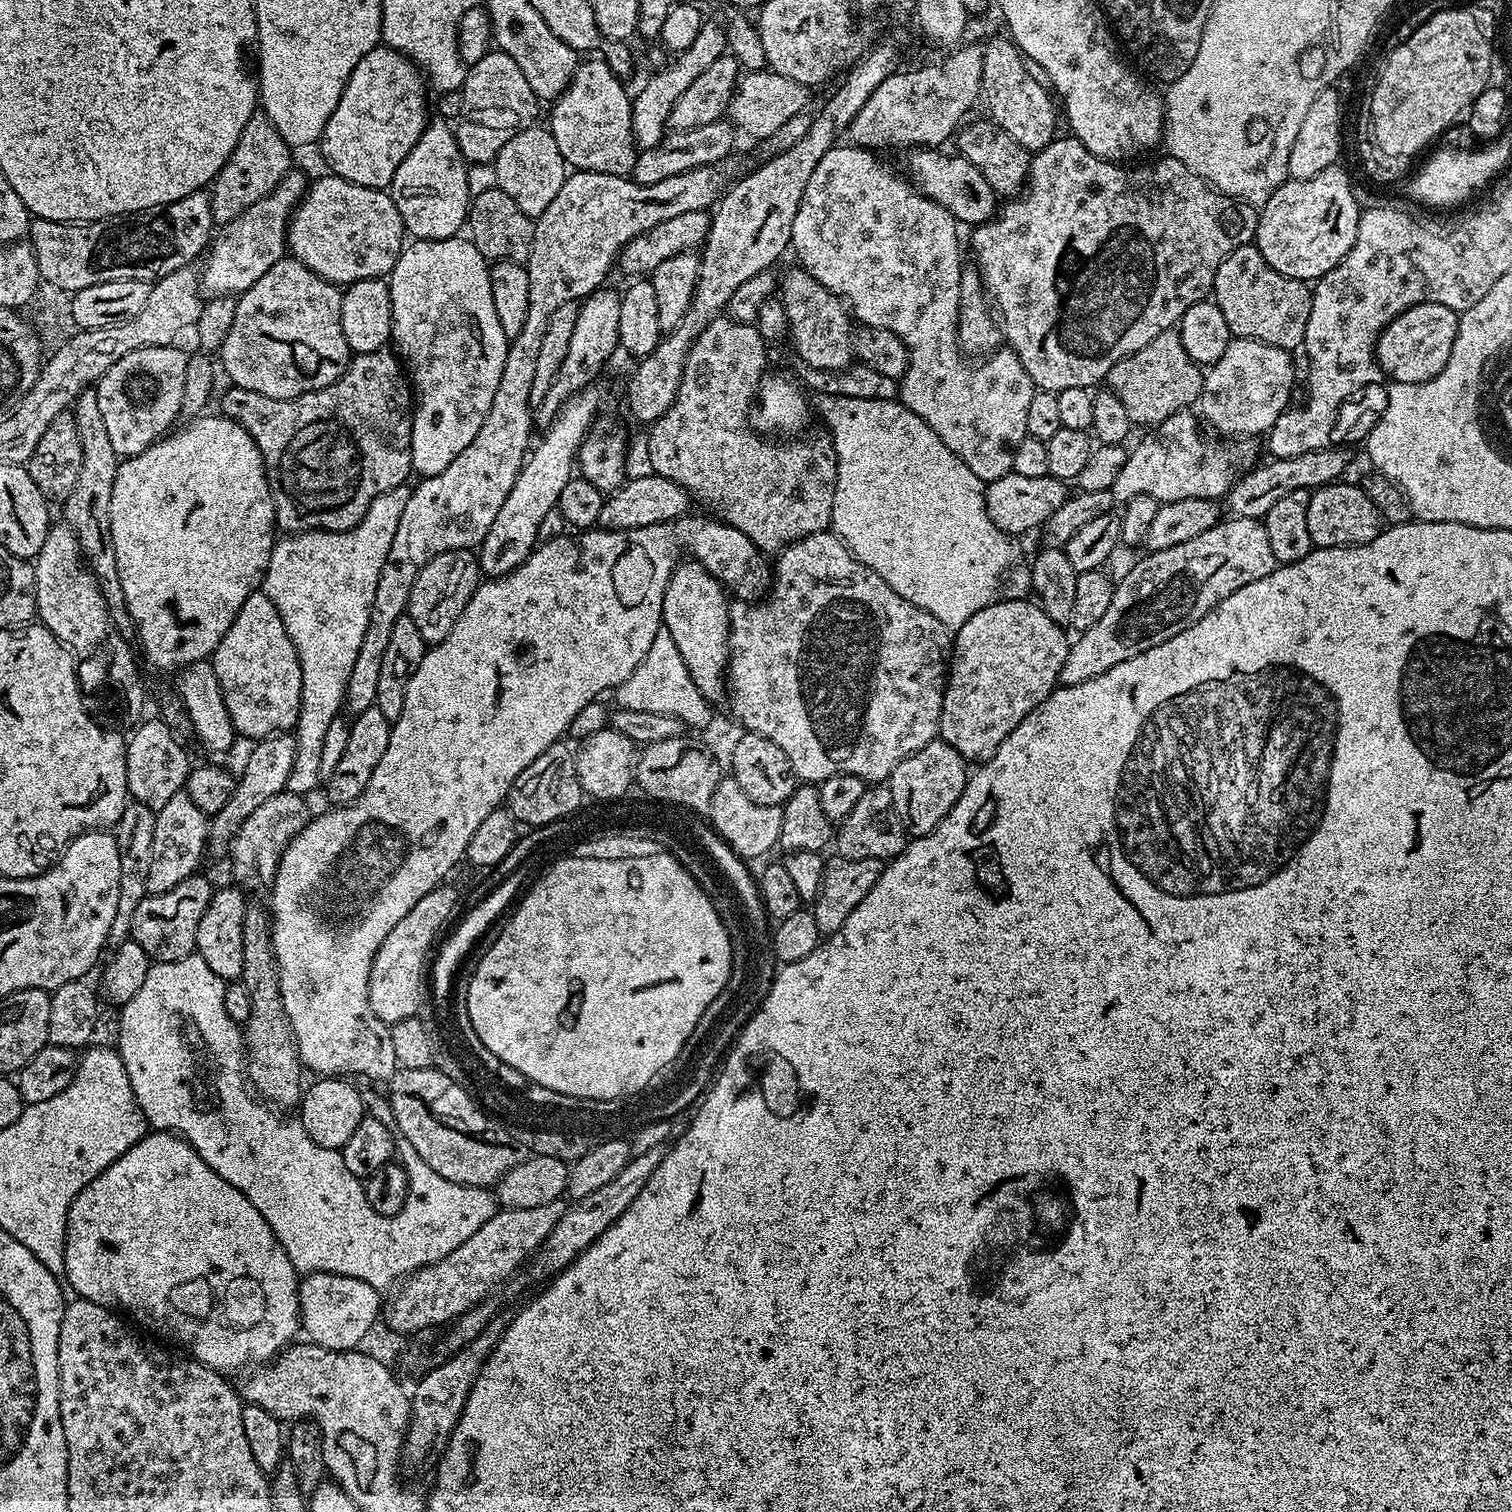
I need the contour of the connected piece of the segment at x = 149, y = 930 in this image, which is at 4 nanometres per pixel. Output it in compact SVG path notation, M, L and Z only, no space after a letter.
M197 874L178 882L174 890L144 896L142 902L138 902L138 910L134 910L131 940L146 950L152 962L174 962L193 955L196 952L198 922L202 922L202 914L206 914L206 906L210 906L213 891L214 884L203 874Z

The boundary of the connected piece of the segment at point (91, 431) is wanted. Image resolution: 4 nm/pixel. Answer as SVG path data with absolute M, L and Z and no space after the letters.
M95 387L88 388L76 399L71 414L74 418L74 426L78 430L78 442L82 442L82 448L88 448L88 456L82 456L82 460L88 460L88 464L83 464L84 476L78 476L78 482L74 482L74 490L70 490L70 494L62 501L64 516L68 519L65 520L66 527L76 536L85 561L97 575L98 586L101 594L104 595L112 625L121 636L132 638L136 636L136 626L128 613L126 598L122 594L122 582L118 578L118 562L114 558L114 546L111 539L108 539L110 537L110 494L114 494L114 478L120 469L120 460L110 442L110 434L106 431L102 409L98 407L98 394Z

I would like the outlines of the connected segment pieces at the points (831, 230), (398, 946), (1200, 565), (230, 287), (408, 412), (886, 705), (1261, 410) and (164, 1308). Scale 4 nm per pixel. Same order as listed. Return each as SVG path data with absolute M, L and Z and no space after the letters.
M855 146L847 147L831 148L825 154L822 162L818 162L818 166L814 166L814 174L810 174L810 182L806 182L806 194L802 194L798 214L794 214L791 251L793 253L796 251L796 256L800 259L797 260L799 267L805 268L819 284L826 286L826 290L839 296L850 309L851 315L861 325L890 330L890 334L898 334L898 338L902 338L908 351L908 368L898 381L900 403L914 414L918 414L918 418L922 418L922 422L926 422L926 426L930 426L930 430L934 430L934 434L938 434L938 438L942 438L942 442L946 442L946 446L950 446L950 450L954 450L954 454L958 454L958 458L962 458L962 462L966 462L966 466L970 466L970 470L974 470L974 474L978 474L980 480L991 482L1002 478L1007 472L1012 471L1014 450L1018 450L1018 444L1029 435L1026 430L1026 417L1030 407L1030 398L1034 398L1038 389L1033 384L1030 374L1026 374L1018 354L1007 346L1001 347L991 356L981 359L979 362L973 362L966 358L960 351L958 314L960 313L960 269L962 267L959 232L961 229L958 227L958 221L950 214L950 210L938 206L938 202L934 202L928 196L923 196L911 180L905 178L901 173L900 177L890 165L883 164L876 157L879 155L875 151Z
M448 882L441 883L430 890L426 898L418 898L417 904L410 909L410 914L404 915L394 930L386 934L386 942L378 946L378 954L374 954L374 962L370 966L368 997L370 1010L378 1014L382 1023L389 1026L397 1024L417 1015L425 1007L424 987L427 989L430 984L430 957L441 939L440 931L443 930L444 923L451 918L455 908L455 890Z
M1250 518L1221 519L1220 523L1206 530L1206 534L1190 538L1190 542L1144 554L1144 557L1118 580L1114 587L1114 598L1110 598L1106 614L1102 614L1101 620L1094 622L1094 626L1075 637L1060 671L1060 684L1081 684L1090 678L1098 678L1098 674L1106 674L1106 670L1118 666L1118 662L1126 662L1182 634L1182 630L1192 628L1194 622L1198 622L1206 613L1214 611L1223 600L1230 598L1234 590L1242 590L1242 586L1250 586L1250 582L1266 578L1266 574L1270 574L1277 566L1274 550L1270 550L1270 538L1266 538L1263 523Z
M290 170L270 194L258 198L250 210L221 225L213 235L206 257L206 268L201 269L201 289L211 297L238 296L258 282L274 263L282 260L287 251L288 223L308 190L309 177Z
M392 350L361 352L353 355L348 362L348 369L337 380L330 382L330 386L326 386L322 390L314 390L301 396L295 396L289 400L266 398L266 394L258 394L254 390L228 386L228 389L224 392L224 397L220 400L219 411L223 415L230 417L234 422L241 424L250 434L250 438L254 438L254 442L264 459L268 485L274 498L276 526L284 534L295 534L298 532L345 532L350 530L354 526L358 526L358 522L362 522L362 518L370 510L370 502L374 502L374 498L384 495L385 492L395 492L397 488L407 481L404 480L407 476L411 477L413 475L410 438L412 437L414 393L397 353Z
M825 530L815 532L801 540L795 540L783 552L779 553L777 564L774 564L774 579L770 589L770 595L766 602L736 602L729 607L728 610L728 670L726 673L726 684L730 689L730 700L732 696L732 712L740 719L741 729L753 732L754 734L762 734L762 738L770 738L770 742L774 742L774 746L779 746L786 754L786 758L790 758L790 766L794 770L797 781L807 782L813 786L819 785L821 780L830 778L831 776L857 776L866 782L884 782L892 775L892 772L898 766L898 762L902 762L910 754L914 754L918 750L922 750L922 746L926 746L931 740L937 739L940 731L940 715L942 714L942 702L944 701L944 685L948 683L948 666L952 658L952 641L953 633L942 622L938 622L938 618L934 618L934 614L930 614L926 610L922 610L918 606L914 606L910 602L906 602L906 598L902 598L898 594L894 594L894 590L890 590L890 586L886 586L886 582L882 578L878 578L878 574L874 574L874 570L870 570L870 566L862 563L853 552L836 537L835 532Z
M1232 338L1223 351L1222 356L1216 362L1210 365L1207 371L1204 372L1204 385L1200 391L1200 398L1198 401L1198 416L1201 421L1209 429L1213 428L1213 433L1219 434L1224 438L1244 438L1240 436L1256 436L1259 434L1267 434L1267 432L1274 426L1274 422L1278 422L1278 418L1289 407L1290 401L1288 399L1292 396L1292 387L1296 384L1296 368L1292 365L1293 353L1287 348L1279 348L1278 346L1270 346L1266 342L1258 342L1257 340L1241 340L1239 338Z
M149 1131L148 1135L140 1139L137 1144L130 1146L130 1150L126 1150L126 1154L122 1154L122 1158L118 1158L113 1164L106 1166L106 1170L102 1170L102 1174L98 1174L98 1178L94 1178L94 1182L90 1182L82 1189L78 1198L74 1198L66 1222L64 1257L66 1266L63 1279L70 1286L74 1286L79 1299L98 1302L104 1308L113 1310L128 1308L129 1314L137 1320L135 1323L141 1329L149 1328L150 1331L157 1332L158 1335L165 1336L166 1339L173 1340L176 1344L181 1344L185 1348L183 1351L191 1359L221 1374L236 1372L239 1368L246 1367L247 1364L263 1366L275 1360L297 1339L302 1328L300 1323L301 1277L298 1275L296 1267L290 1262L286 1250L278 1242L274 1230L270 1230L266 1218L262 1218L262 1214L258 1214L258 1206L254 1206L254 1202L250 1202L250 1198L246 1198L246 1194L242 1194L234 1186L230 1186L230 1182L226 1182L226 1178L214 1174L214 1170L210 1170L210 1166L206 1166L206 1162L202 1162L202 1158L197 1152L175 1132Z

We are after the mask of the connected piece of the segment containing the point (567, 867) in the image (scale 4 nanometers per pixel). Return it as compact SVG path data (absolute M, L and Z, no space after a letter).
M657 854L649 861L568 861L549 863L548 873L519 897L520 905L500 932L500 937L484 952L468 980L468 1009L466 1015L476 1032L479 1047L494 1054L506 1066L518 1070L529 1084L546 1086L578 1099L610 1100L615 1096L630 1096L645 1091L644 1087L679 1057L694 1032L696 1023L707 1007L720 994L731 976L731 940L712 900L698 881L684 867L675 867L672 860Z

